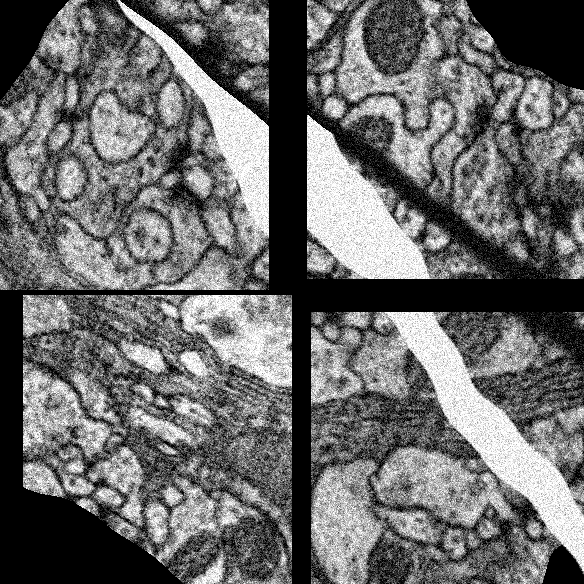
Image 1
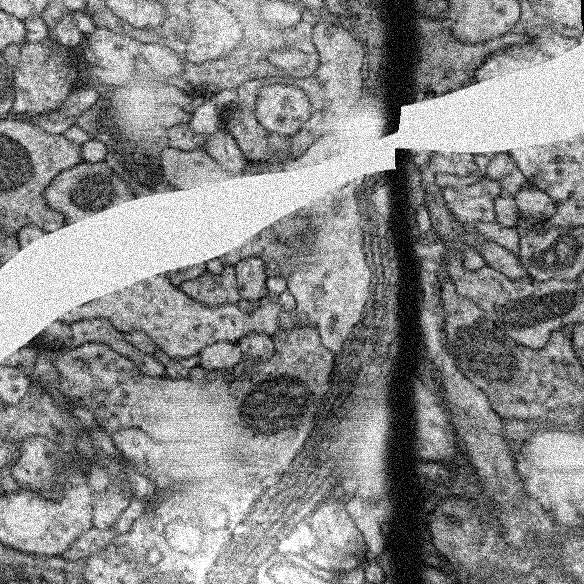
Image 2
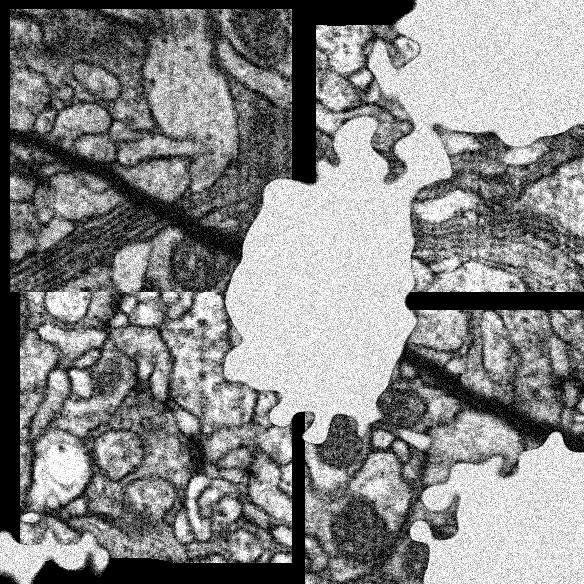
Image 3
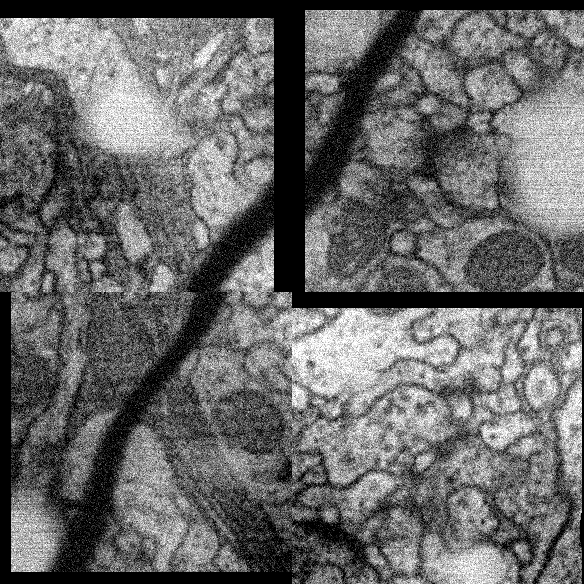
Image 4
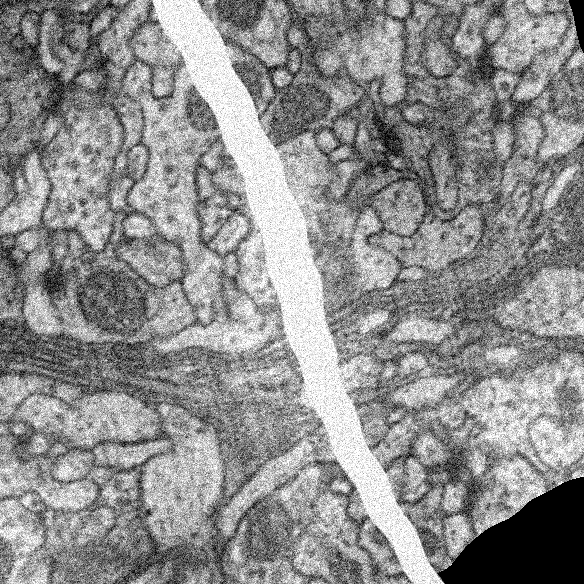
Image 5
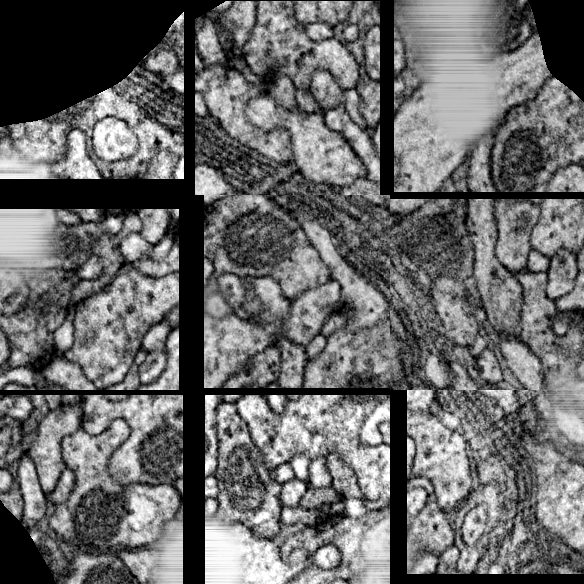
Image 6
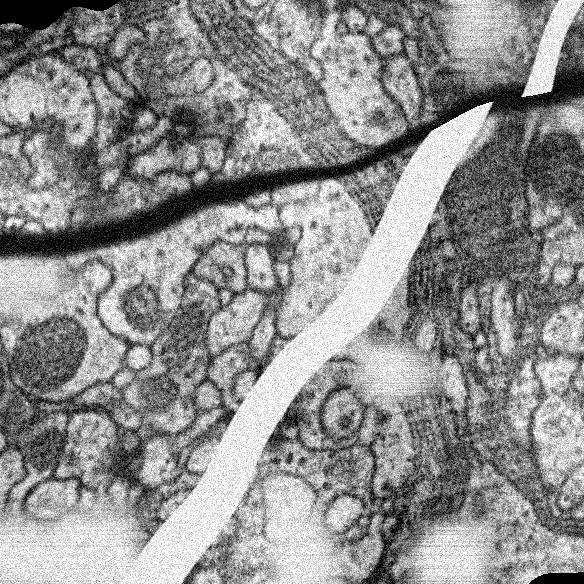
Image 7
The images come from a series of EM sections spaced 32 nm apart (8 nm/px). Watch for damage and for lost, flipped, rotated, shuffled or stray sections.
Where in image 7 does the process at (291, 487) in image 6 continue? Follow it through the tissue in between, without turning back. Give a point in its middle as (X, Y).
(206, 397)

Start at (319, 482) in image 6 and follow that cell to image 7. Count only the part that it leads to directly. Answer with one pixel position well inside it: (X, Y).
(259, 341)

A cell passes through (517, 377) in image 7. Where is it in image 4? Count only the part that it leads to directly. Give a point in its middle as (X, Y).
(57, 202)

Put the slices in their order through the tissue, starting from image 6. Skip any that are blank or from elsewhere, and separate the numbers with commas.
6, 3, 5, 4, 2, 1, 7

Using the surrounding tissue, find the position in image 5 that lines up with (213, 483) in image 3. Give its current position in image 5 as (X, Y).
(68, 62)

